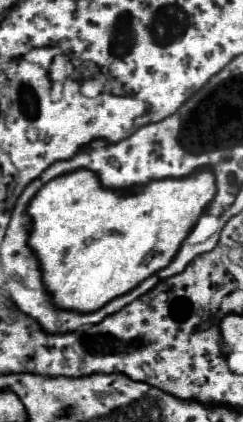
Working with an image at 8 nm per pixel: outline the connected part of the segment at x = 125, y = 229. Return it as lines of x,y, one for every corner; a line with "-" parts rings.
204,167
182,179
156,179
132,189
108,189
90,169
76,169
48,181
28,205
32,233
28,245
40,259
42,281
60,309
90,313
110,299
128,293
138,283
170,265
182,241
190,235
206,207
216,195
214,173

